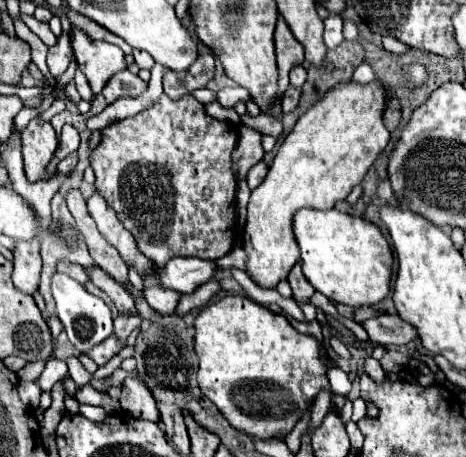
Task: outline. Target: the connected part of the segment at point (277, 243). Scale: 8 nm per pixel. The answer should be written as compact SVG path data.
M378 80L360 86L354 82L348 82L344 86L336 86L336 90L330 90L320 102L308 108L306 114L300 116L294 130L284 138L280 150L274 156L274 162L270 166L268 176L264 182L252 190L250 202L248 202L248 222L244 230L244 250L248 254L248 272L254 278L254 282L262 288L276 288L276 284L288 276L292 266L300 258L300 248L292 230L292 218L302 208L312 210L330 210L336 202L344 200L356 184L362 182L368 168L374 164L378 154L386 148L390 140L390 132L386 130L382 122L384 106L386 106L386 86Z

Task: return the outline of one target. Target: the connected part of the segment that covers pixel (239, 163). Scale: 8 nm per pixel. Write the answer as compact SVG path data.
M240 126L240 140L232 152L232 170L238 180L244 180L248 170L262 160L264 150L260 146L260 138L262 138L260 132L248 126Z

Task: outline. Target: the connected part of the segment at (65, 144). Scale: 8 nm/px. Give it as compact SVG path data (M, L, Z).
M66 124L66 126L62 128L62 134L60 134L60 146L58 146L58 150L56 150L56 154L54 154L52 162L50 162L50 168L56 170L56 166L58 166L58 162L60 162L62 158L66 158L68 154L72 154L72 152L78 150L78 144L80 144L78 130L76 130L74 126Z

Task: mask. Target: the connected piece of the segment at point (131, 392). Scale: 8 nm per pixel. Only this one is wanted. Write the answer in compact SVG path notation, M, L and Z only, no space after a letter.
M126 378L126 382L122 384L120 406L132 418L160 422L160 412L158 412L156 400L154 400L152 392L146 388L146 384L138 378Z

